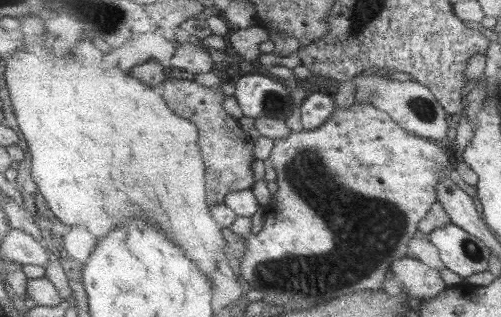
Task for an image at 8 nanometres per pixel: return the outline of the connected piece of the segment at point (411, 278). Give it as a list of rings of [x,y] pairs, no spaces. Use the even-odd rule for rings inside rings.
[[[408,255],[392,263],[391,271],[401,281],[404,291],[414,299],[426,301],[446,289],[439,270]]]

